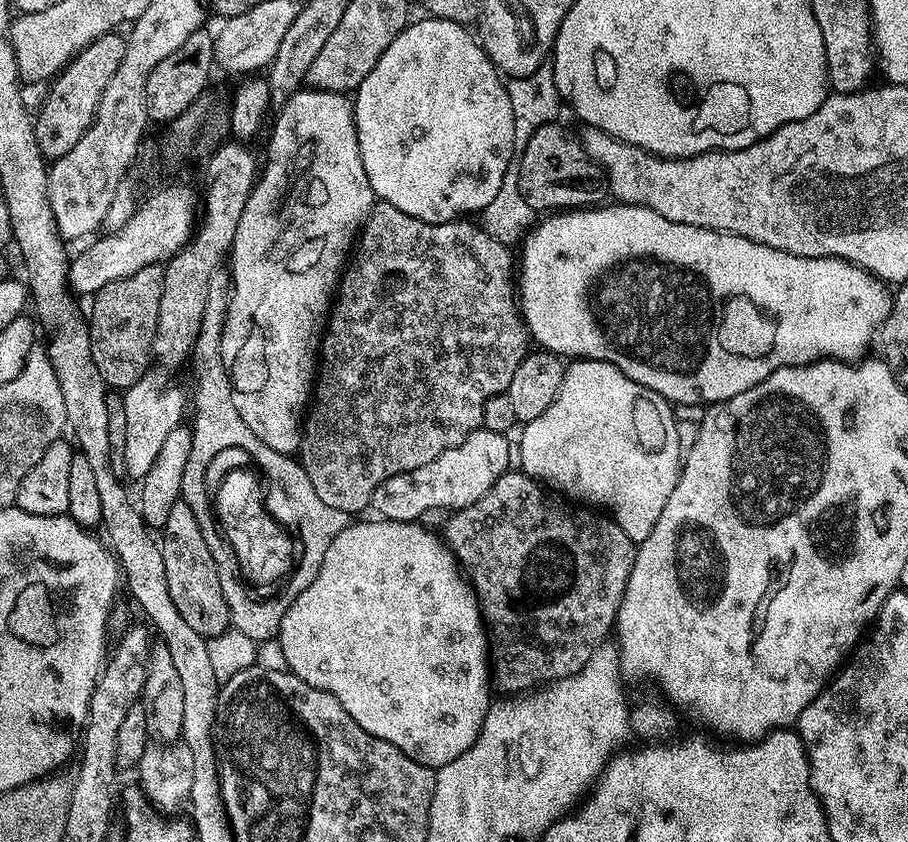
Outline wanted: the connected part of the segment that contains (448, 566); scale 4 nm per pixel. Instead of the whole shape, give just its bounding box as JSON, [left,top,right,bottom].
[278,518,494,769]

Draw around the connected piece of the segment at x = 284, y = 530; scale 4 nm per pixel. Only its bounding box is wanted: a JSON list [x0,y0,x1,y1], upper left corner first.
[214,468,294,585]

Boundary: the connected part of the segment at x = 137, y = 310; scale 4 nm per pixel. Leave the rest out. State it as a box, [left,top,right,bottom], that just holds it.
[87,264,163,389]

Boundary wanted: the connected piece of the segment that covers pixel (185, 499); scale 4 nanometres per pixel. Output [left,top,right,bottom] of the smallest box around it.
[179,266,253,531]

